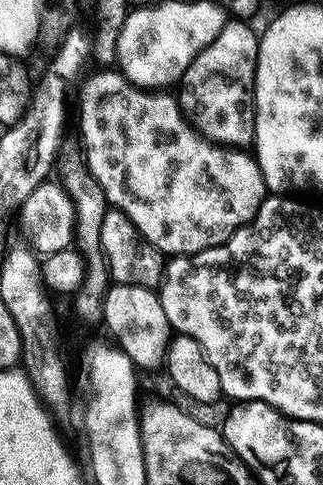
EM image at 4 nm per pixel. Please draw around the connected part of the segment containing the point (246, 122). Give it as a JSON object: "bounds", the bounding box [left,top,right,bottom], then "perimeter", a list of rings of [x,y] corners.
{"bounds":[180,20,258,148],"perimeter":[[[228,20],[224,28],[212,40],[212,44],[204,47],[188,64],[180,83],[190,93],[194,106],[198,111],[192,114],[192,125],[203,138],[227,148],[246,148],[254,141],[254,81],[258,67],[258,39],[252,32],[249,21]]]}

